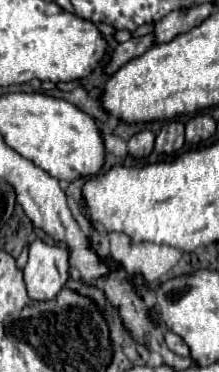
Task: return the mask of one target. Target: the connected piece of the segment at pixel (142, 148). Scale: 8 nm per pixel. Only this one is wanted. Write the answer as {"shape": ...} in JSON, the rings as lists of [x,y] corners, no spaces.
{"shape":[[[143,130],[139,134],[135,134],[129,144],[127,144],[127,150],[133,158],[141,160],[141,158],[147,158],[153,150],[153,144],[155,144],[155,134],[151,130]]]}

